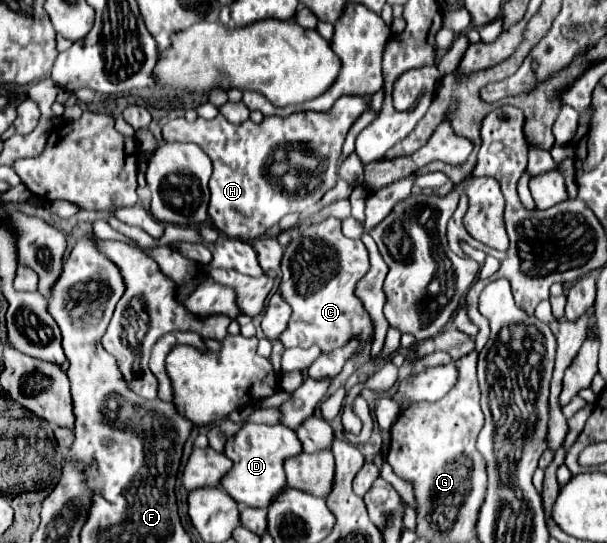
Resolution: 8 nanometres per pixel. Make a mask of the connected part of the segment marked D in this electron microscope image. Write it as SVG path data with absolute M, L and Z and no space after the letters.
M247 423L243 431L237 431L225 447L225 455L233 461L233 469L223 475L223 481L219 483L221 489L225 489L239 505L247 507L267 507L269 501L285 489L285 471L283 461L291 455L297 455L301 451L301 443L295 435L295 431L283 427L283 425L257 425Z

